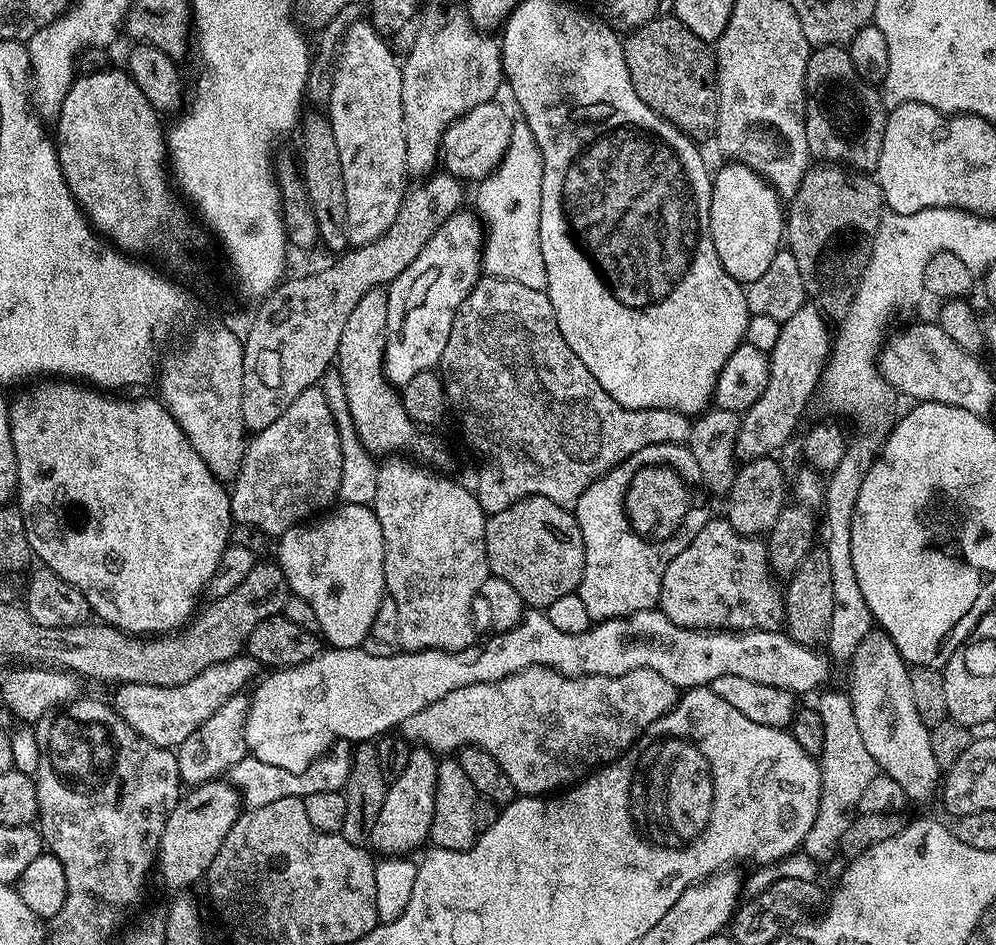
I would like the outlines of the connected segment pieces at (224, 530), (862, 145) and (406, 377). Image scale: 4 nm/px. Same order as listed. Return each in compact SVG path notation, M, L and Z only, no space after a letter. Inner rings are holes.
M80 382L56 383L60 384L36 384L33 388L26 389L17 400L11 401L8 418L16 455L18 507L24 519L26 538L32 547L33 557L40 560L43 567L54 570L58 578L82 590L89 609L95 615L97 612L100 615L97 617L105 624L112 624L115 628L133 634L164 634L169 630L179 629L193 615L197 607L196 595L207 589L214 570L218 570L222 554L229 551L234 527L229 489L216 479L206 462L202 462L198 450L190 446L190 438L186 438L178 422L174 422L172 414L159 399L119 400L116 394L109 394Z
M826 44L809 51L804 98L804 125L809 157L854 172L875 173L878 158L882 154L884 127L888 121L886 101L873 85L854 70L854 62L847 47Z
M475 211L472 212L455 212L434 233L430 242L426 242L422 254L418 254L418 258L414 258L414 262L410 262L410 266L387 285L388 331L384 338L384 373L394 386L403 386L410 382L410 378L414 378L414 374L422 374L439 365L442 350L446 350L446 342L450 342L450 326L454 326L456 311L462 306L468 291L481 279L486 232L481 217Z

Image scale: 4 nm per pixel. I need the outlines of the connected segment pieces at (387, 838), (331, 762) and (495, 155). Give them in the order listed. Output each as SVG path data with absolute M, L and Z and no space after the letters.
M423 746L413 747L410 754L410 762L406 765L406 770L398 779L391 781L388 785L388 793L382 802L382 810L378 810L378 822L374 822L372 831L371 847L377 853L383 854L388 858L404 858L415 848L420 848L432 835L432 819L434 818L434 794L436 793L436 779L438 778L438 760L433 753Z
M340 746L337 752L335 750L329 751L319 760L315 760L305 772L282 770L278 766L270 766L266 762L255 760L248 754L245 755L242 762L238 762L231 768L230 780L248 808L267 806L270 802L278 802L278 798L290 798L291 796L303 798L319 792L339 792L343 789L352 769L352 754L351 747Z
M489 102L474 106L474 110L470 110L466 115L461 116L445 130L442 145L442 164L448 167L445 168L447 175L455 176L461 182L467 182L467 180L479 182L492 175L494 169L502 162L502 158L507 154L510 146L514 117L502 105L496 103Z

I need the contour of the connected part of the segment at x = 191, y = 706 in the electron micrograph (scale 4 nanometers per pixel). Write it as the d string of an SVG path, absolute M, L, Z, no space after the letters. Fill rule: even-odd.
M241 654L202 670L202 674L178 686L121 684L115 689L114 710L142 738L163 748L175 749L186 742L186 738L190 738L190 734L194 734L194 730L198 730L198 726L202 726L202 722L213 716L228 699L241 695L244 687L257 679L256 671L258 665L255 658Z

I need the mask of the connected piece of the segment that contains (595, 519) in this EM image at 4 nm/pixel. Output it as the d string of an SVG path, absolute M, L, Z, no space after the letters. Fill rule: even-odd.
M682 444L646 446L611 468L605 476L598 477L580 495L574 506L584 543L584 573L578 591L593 622L617 620L659 605L666 566L694 542L694 534L698 534L710 518L707 495L702 470L698 470L692 451Z

